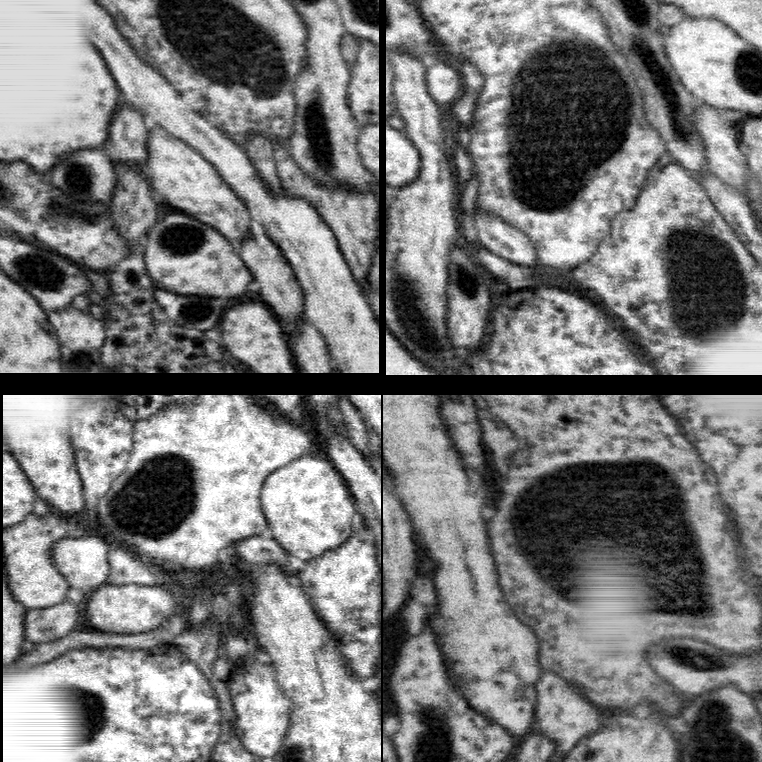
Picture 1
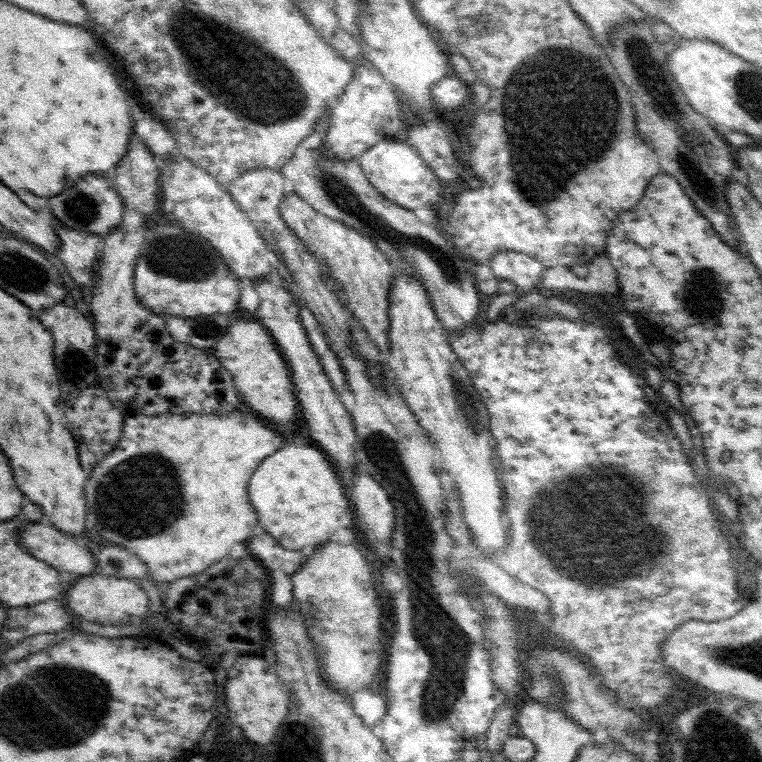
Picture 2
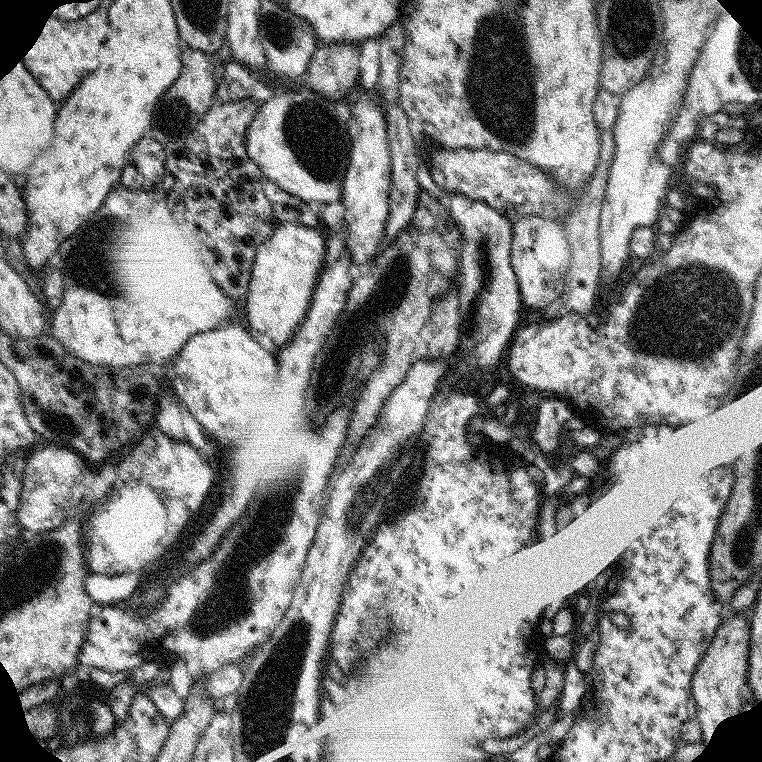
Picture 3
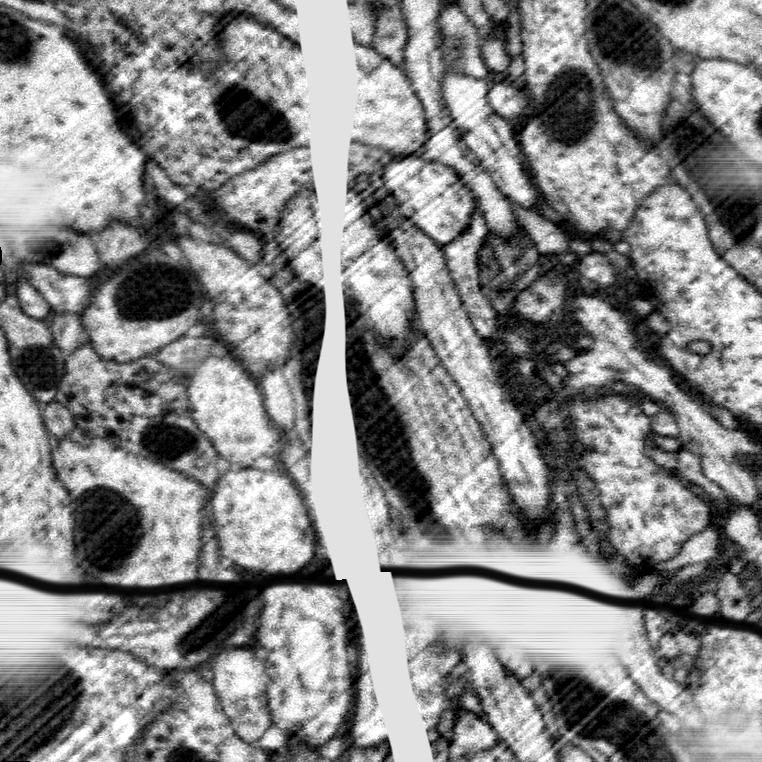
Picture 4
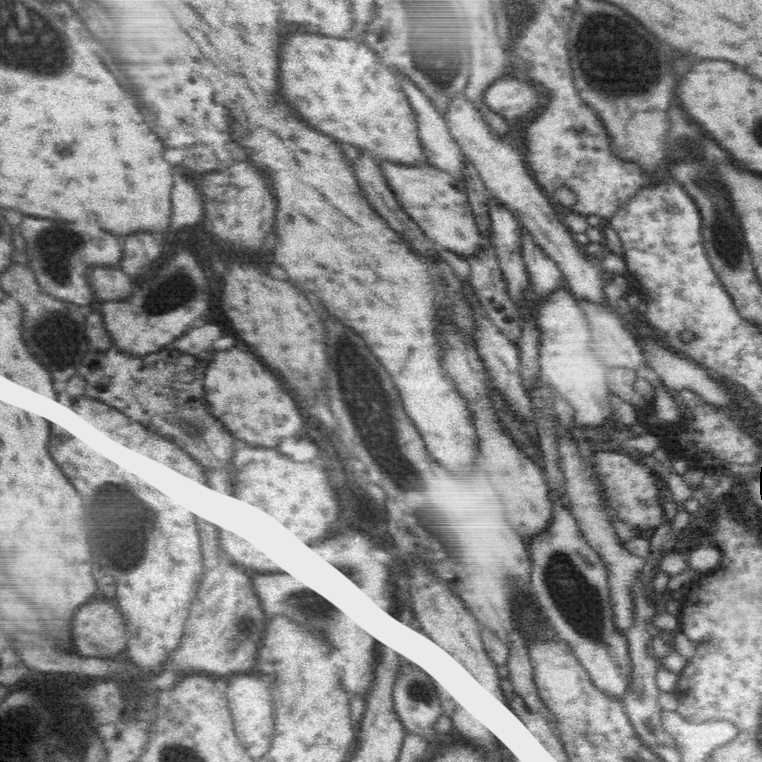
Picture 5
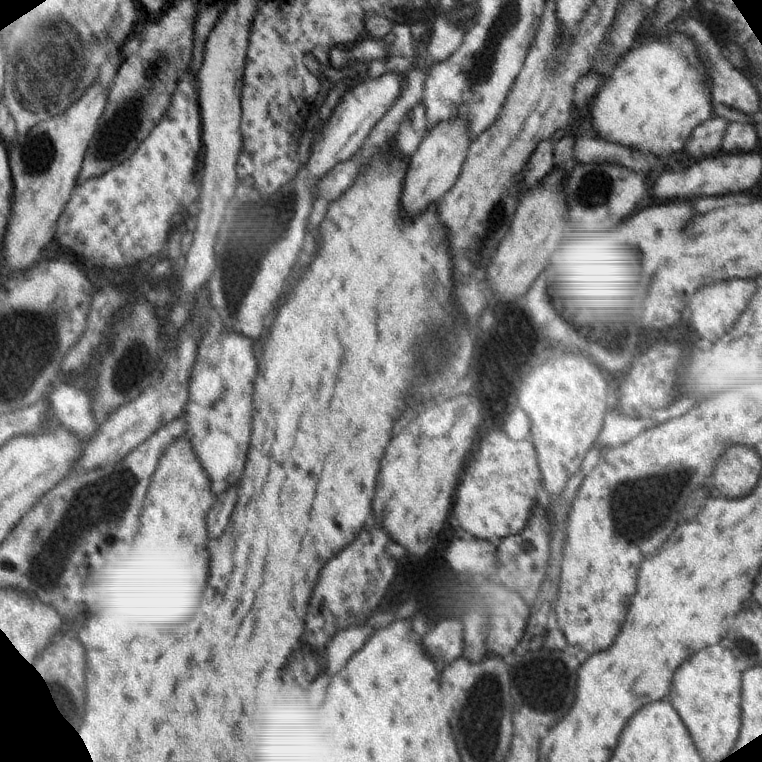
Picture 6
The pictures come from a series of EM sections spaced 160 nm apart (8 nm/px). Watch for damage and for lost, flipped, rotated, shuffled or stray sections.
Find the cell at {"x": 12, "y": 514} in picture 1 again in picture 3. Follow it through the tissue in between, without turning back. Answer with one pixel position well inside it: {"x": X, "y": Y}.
{"x": 21, "y": 127}

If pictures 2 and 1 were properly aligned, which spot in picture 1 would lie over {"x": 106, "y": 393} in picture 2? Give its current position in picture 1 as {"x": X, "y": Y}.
{"x": 109, "y": 406}

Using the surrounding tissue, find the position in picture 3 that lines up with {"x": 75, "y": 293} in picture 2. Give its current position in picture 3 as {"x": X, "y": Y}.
{"x": 228, "y": 77}

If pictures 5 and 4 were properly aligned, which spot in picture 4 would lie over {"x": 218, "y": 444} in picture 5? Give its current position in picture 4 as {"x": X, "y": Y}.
{"x": 190, "y": 471}

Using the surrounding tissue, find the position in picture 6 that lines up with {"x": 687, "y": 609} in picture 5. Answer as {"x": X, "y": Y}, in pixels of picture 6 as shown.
{"x": 414, "y": 0}

